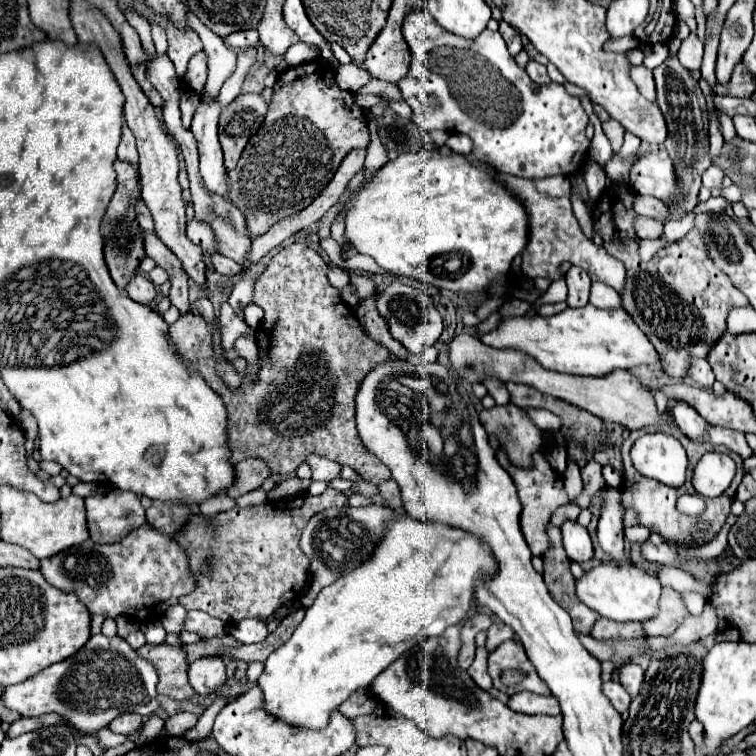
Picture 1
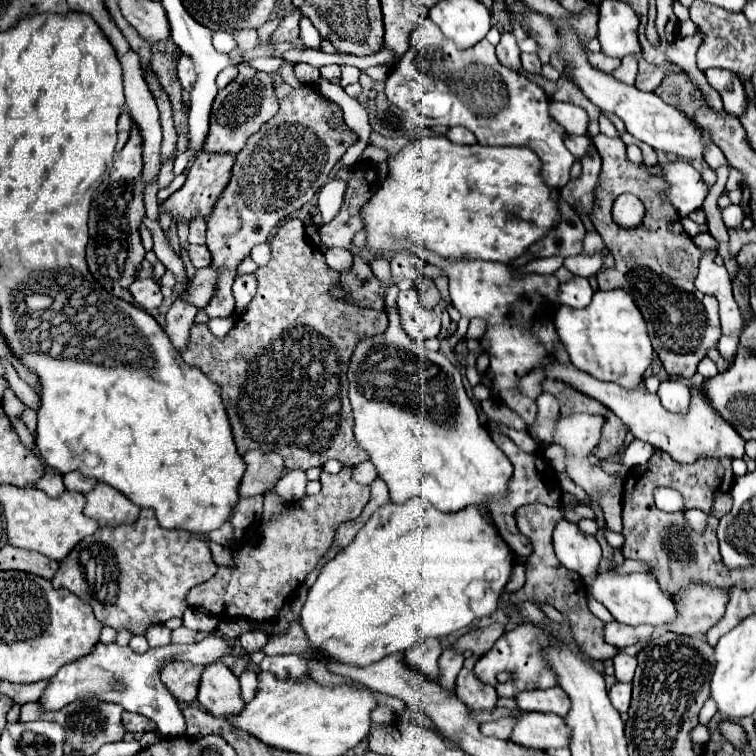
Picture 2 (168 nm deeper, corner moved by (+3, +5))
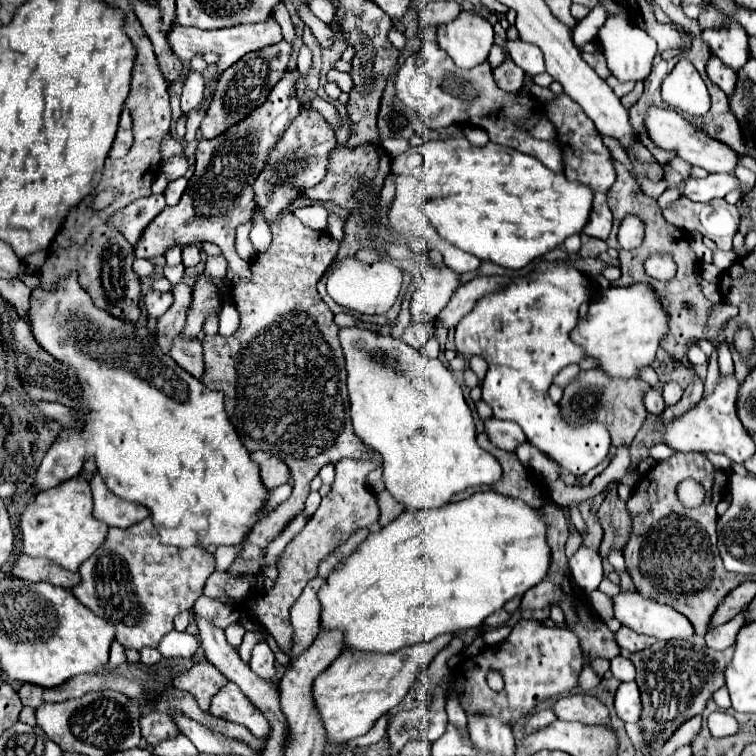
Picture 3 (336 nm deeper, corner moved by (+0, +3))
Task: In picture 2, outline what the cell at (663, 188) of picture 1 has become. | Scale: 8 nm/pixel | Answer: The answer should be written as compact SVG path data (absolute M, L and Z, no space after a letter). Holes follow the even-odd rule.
M676 160L666 166L664 180L668 182L668 198L680 216L698 210L710 192L700 172L686 160Z

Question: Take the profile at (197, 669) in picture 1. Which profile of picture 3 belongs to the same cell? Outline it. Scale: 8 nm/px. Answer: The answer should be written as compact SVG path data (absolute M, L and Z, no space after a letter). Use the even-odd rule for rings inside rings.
M227 682L213 696L209 712L213 716L243 724L257 738L267 738L269 736L269 724L265 722L265 716L245 698L245 694L241 694L241 690L235 682Z

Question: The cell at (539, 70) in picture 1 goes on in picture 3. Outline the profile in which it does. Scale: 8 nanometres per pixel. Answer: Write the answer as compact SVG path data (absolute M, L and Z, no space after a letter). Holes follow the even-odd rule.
M515 40L515 42L507 42L507 52L513 58L513 62L519 68L523 68L529 76L545 72L543 54L541 54L541 50L537 50L537 46L529 46L527 42Z

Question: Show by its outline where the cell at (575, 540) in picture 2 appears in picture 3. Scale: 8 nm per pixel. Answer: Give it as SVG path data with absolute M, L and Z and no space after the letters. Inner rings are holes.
M579 546L579 550L569 558L569 570L573 580L585 592L593 592L603 580L603 560L597 550L587 546Z

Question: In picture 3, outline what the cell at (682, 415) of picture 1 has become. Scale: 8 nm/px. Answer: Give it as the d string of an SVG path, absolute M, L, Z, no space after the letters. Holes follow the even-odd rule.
M667 382L663 386L663 398L665 398L665 406L673 406L681 400L683 396L683 388L677 382Z

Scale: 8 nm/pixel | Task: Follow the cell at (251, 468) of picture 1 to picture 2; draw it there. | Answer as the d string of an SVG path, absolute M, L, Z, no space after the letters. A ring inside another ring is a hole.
M250 450L244 456L244 462L248 464L244 478L240 482L240 494L242 496L256 496L270 490L282 476L284 462L282 456L276 452L262 452L262 450Z

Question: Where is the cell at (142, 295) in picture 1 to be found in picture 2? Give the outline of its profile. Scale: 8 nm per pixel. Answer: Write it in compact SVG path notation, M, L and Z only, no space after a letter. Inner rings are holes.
M138 278L134 280L134 284L130 286L130 292L134 296L134 302L146 310L152 312L162 304L162 292L160 292L160 284L154 282L152 278Z

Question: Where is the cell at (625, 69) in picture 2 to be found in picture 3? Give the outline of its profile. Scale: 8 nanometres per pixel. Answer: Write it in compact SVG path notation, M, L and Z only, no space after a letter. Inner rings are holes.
M609 76L609 78L607 78L607 84L615 90L615 94L617 94L619 98L623 98L625 94L629 94L629 92L633 90L633 86L635 86L633 82L621 82L621 80L617 80L615 76Z

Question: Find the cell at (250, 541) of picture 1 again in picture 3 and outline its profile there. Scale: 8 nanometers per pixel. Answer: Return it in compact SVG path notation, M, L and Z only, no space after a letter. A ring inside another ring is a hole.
M375 458L375 462L341 460L335 464L337 474L335 474L331 492L321 500L321 506L317 508L317 512L307 520L305 528L287 544L287 548L283 550L283 554L277 560L277 570L279 570L277 582L273 584L271 590L255 592L253 604L243 604L243 612L249 612L259 626L263 626L269 634L273 634L273 638L277 640L277 644L281 646L281 650L285 654L289 654L291 634L293 634L291 622L289 622L289 608L299 598L305 584L317 576L317 564L329 552L333 552L339 544L343 544L351 532L355 532L359 528L367 528L369 524L377 522L377 518L379 518L375 494L365 484L367 474L373 468L377 468L379 464L381 464L379 458Z

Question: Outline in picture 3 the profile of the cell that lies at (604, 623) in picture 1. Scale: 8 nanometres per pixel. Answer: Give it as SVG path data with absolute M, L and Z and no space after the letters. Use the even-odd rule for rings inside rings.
M621 626L621 628L615 632L615 640L617 640L619 648L627 648L629 652L645 650L645 648L653 646L653 642L657 642L653 636L637 634L637 632L633 632L631 628L625 628L625 626Z

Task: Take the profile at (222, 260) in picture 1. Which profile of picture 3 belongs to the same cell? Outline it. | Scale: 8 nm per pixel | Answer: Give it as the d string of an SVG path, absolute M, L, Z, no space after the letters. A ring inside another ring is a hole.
M185 246L183 248L183 264L185 266L197 266L199 264L199 248L197 246Z

